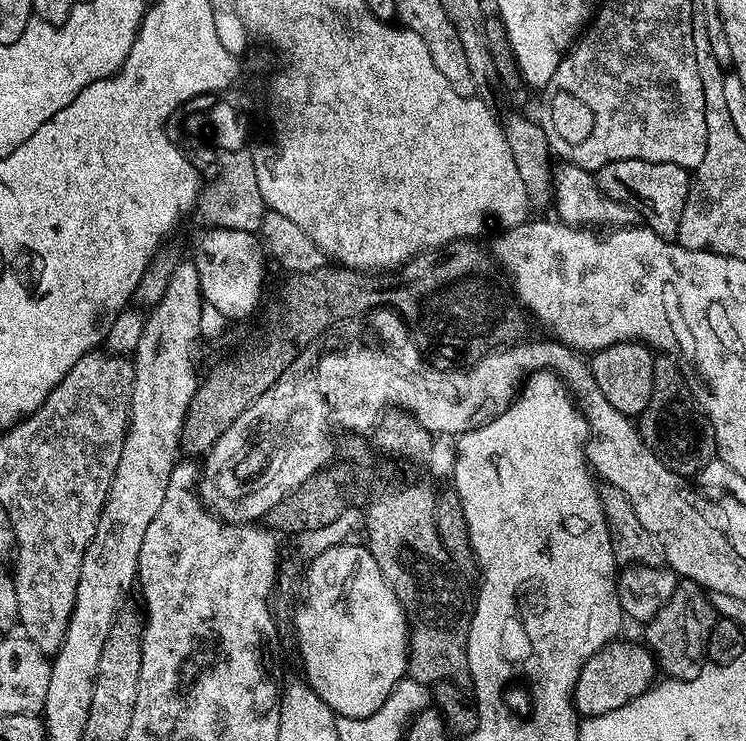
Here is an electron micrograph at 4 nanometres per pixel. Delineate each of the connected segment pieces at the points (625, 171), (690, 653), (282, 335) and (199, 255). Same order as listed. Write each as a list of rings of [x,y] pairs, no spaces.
[[[619,160],[602,166],[594,174],[596,184],[610,198],[619,204],[632,208],[646,219],[647,227],[665,238],[675,237],[678,226],[682,222],[682,210],[686,206],[689,169],[674,166],[670,162],[646,162],[645,160]]]
[[[680,580],[674,594],[670,594],[670,602],[666,602],[666,606],[662,606],[662,610],[658,610],[658,614],[654,614],[654,618],[647,621],[645,628],[648,629],[645,630],[644,637],[642,637],[643,643],[656,657],[659,671],[665,677],[673,680],[691,682],[701,679],[700,663],[705,663],[707,639],[710,638],[711,628],[714,627],[717,619],[718,613],[712,606],[709,593],[705,592],[703,588],[699,588],[692,580]]]
[[[475,239],[452,240],[449,244],[443,244],[441,248],[429,248],[426,252],[420,252],[417,256],[413,256],[411,260],[401,264],[398,268],[391,270],[365,270],[362,268],[346,268],[343,266],[325,266],[318,270],[310,270],[309,272],[297,272],[287,277],[288,281],[284,284],[284,289],[280,292],[280,320],[276,320],[272,324],[272,329],[264,336],[261,344],[256,344],[253,348],[248,348],[245,352],[237,354],[233,360],[224,360],[208,377],[201,379],[196,385],[196,393],[190,402],[190,406],[186,410],[186,418],[184,419],[184,428],[180,431],[180,446],[183,455],[188,458],[203,457],[214,446],[214,442],[218,442],[218,438],[222,438],[222,434],[226,434],[226,430],[230,430],[233,424],[242,414],[242,410],[246,410],[257,400],[262,394],[266,394],[266,390],[270,390],[270,386],[274,386],[274,382],[278,382],[278,378],[282,378],[282,370],[286,370],[286,366],[290,366],[290,362],[294,362],[297,354],[304,349],[310,342],[314,342],[328,328],[342,320],[347,320],[349,316],[361,316],[364,312],[370,312],[374,308],[389,307],[392,311],[404,319],[404,323],[408,326],[408,331],[412,334],[412,340],[416,343],[416,347],[421,350],[429,350],[428,348],[436,348],[436,357],[431,357],[430,363],[433,368],[443,368],[445,370],[455,370],[458,368],[469,368],[471,364],[477,364],[483,356],[488,356],[491,352],[501,348],[507,348],[513,344],[521,343],[529,335],[528,320],[529,313],[523,304],[516,298],[516,293],[512,291],[512,285],[499,264],[496,263],[496,257],[492,255],[487,247],[484,248]]]
[[[210,228],[203,234],[205,236],[202,237],[196,244],[196,257],[194,257],[194,263],[196,265],[196,269],[198,270],[200,285],[204,291],[204,299],[207,301],[207,303],[213,304],[214,307],[220,310],[229,321],[234,322],[234,320],[238,320],[242,316],[246,316],[250,312],[254,311],[260,302],[260,295],[262,295],[264,292],[264,256],[266,260],[265,249],[262,247],[261,241],[251,232],[243,232],[242,230],[226,230],[225,228]]]

